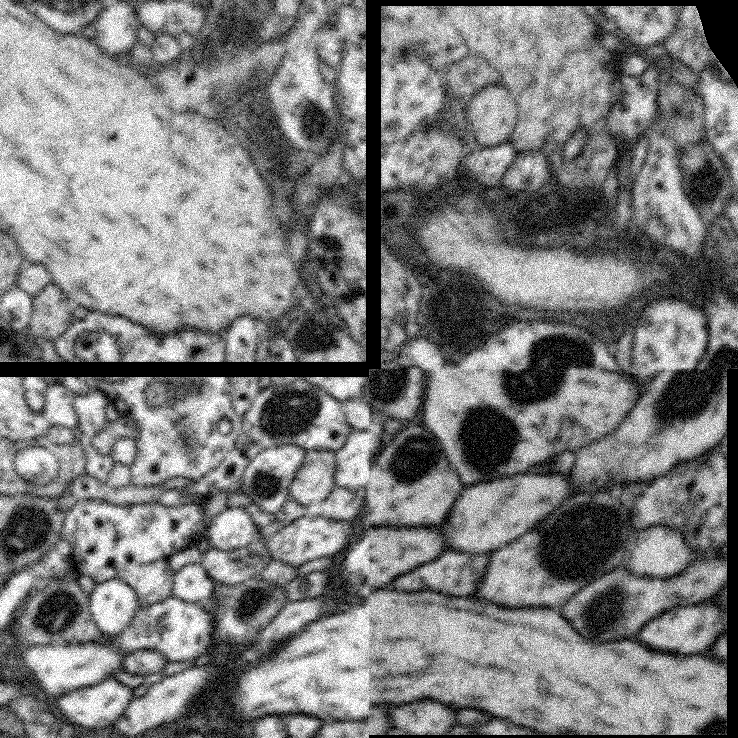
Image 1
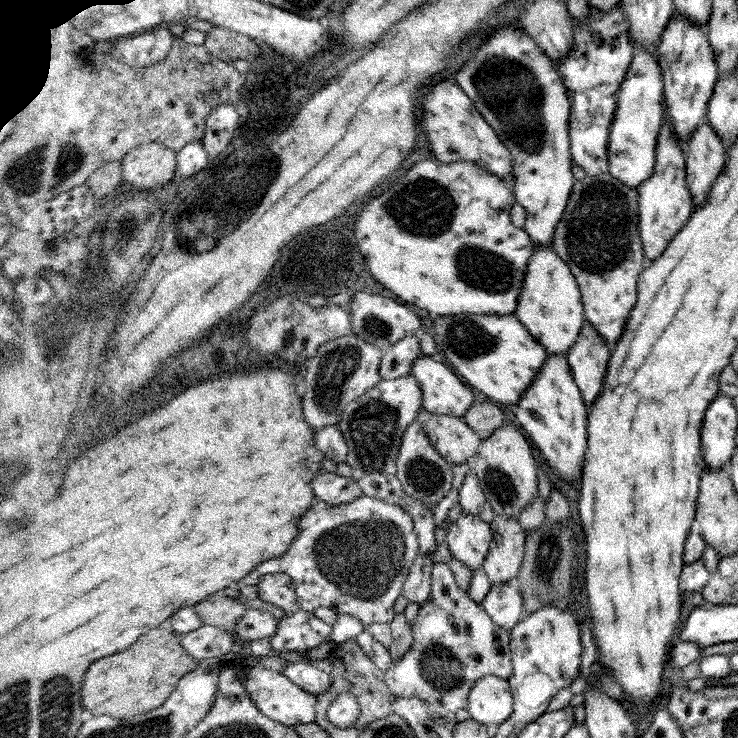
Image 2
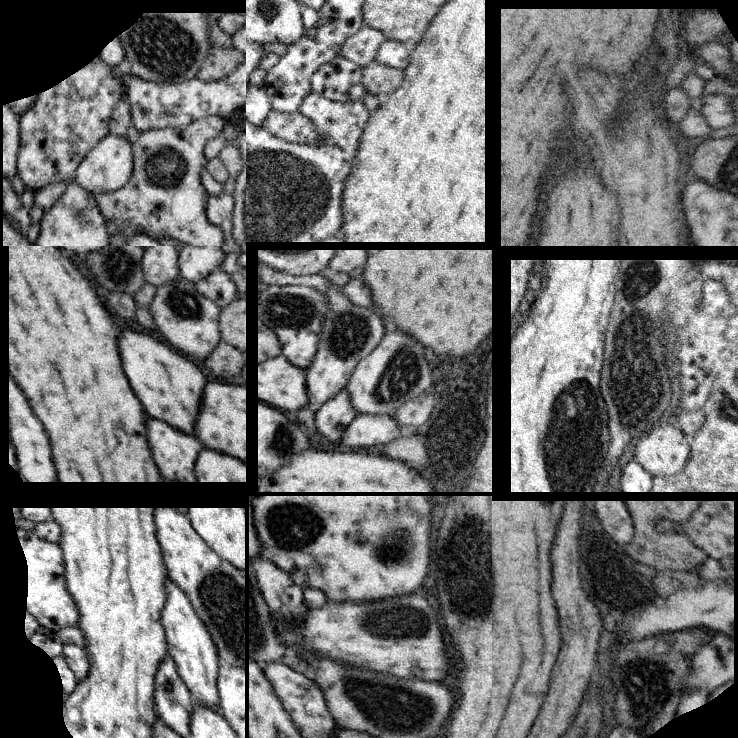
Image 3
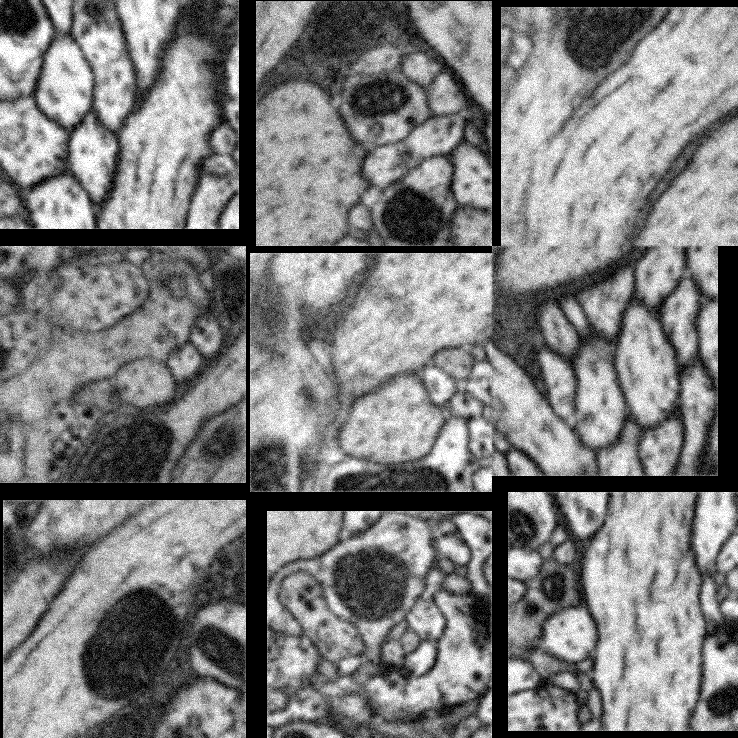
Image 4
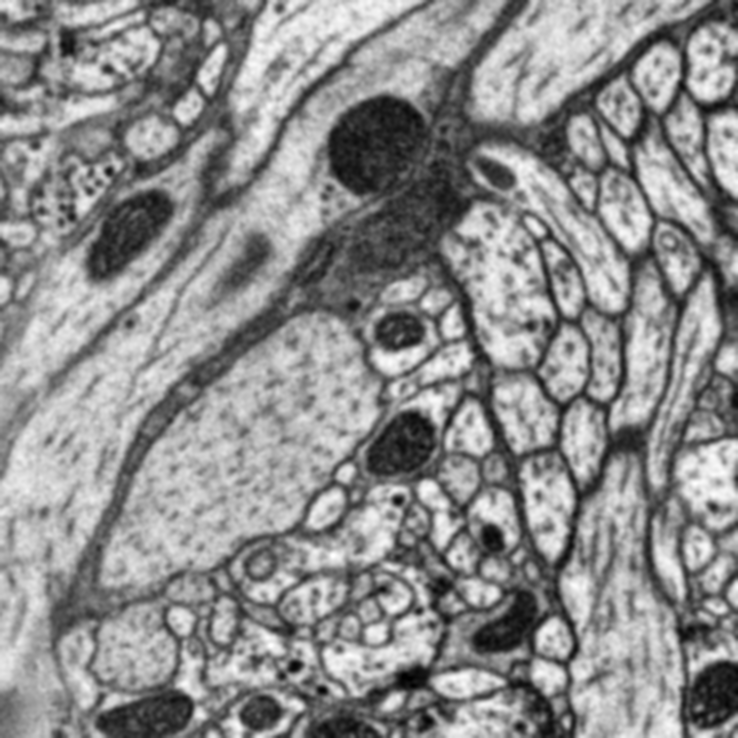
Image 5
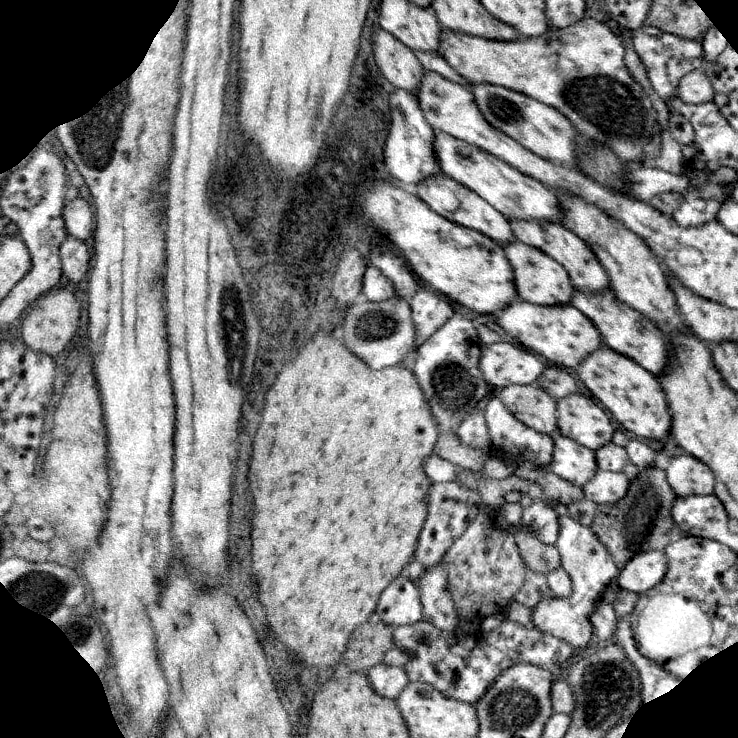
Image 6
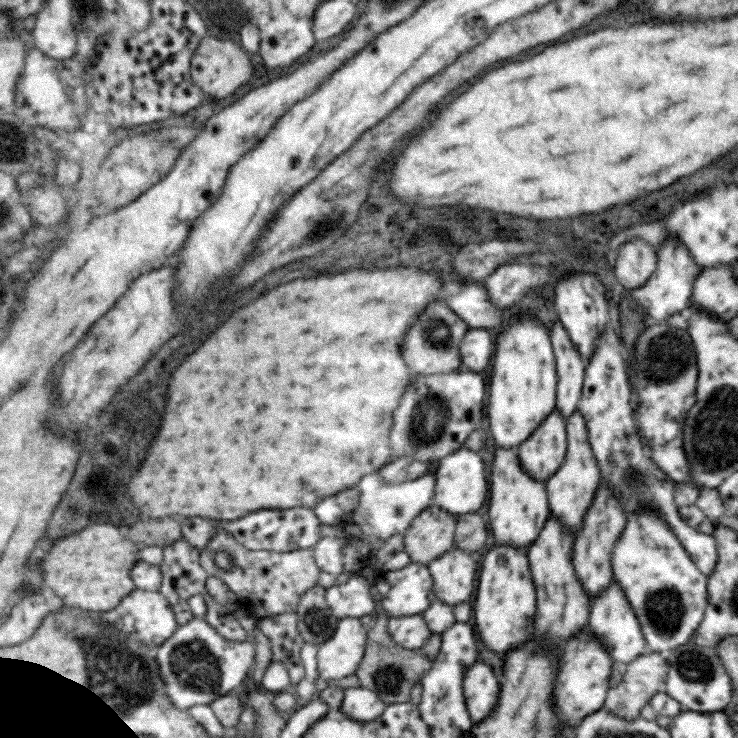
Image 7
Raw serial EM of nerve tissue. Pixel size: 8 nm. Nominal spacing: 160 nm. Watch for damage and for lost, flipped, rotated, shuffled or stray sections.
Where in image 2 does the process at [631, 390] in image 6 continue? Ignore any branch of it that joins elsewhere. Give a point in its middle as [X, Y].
[553, 418]

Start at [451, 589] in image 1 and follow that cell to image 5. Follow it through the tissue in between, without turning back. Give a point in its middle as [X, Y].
[583, 436]

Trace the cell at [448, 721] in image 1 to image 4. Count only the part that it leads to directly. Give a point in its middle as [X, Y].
[720, 516]

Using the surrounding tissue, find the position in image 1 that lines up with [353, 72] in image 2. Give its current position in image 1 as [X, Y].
[658, 248]

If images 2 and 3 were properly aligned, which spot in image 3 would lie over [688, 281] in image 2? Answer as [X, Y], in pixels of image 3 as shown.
[137, 610]

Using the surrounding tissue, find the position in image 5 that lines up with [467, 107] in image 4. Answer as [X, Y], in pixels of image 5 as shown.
[468, 345]

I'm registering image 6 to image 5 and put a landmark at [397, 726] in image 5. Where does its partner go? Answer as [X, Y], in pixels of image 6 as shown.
[636, 634]

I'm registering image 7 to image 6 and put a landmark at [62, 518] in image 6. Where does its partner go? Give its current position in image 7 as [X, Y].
[84, 190]

